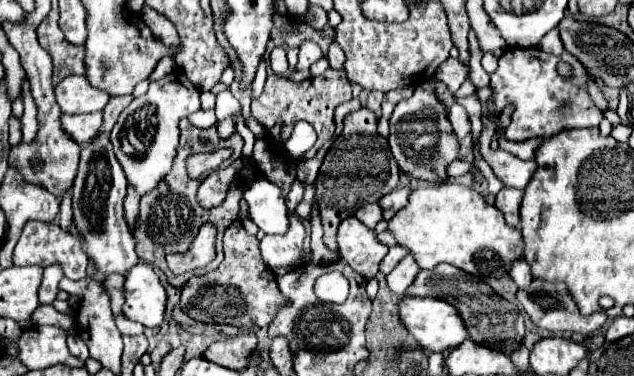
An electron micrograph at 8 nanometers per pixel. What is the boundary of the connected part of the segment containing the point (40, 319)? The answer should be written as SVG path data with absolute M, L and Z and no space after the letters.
M38 305L36 311L32 313L32 321L38 325L52 325L52 323L60 325L60 327L64 327L66 333L72 333L72 327L74 327L74 319L58 313L52 305Z

